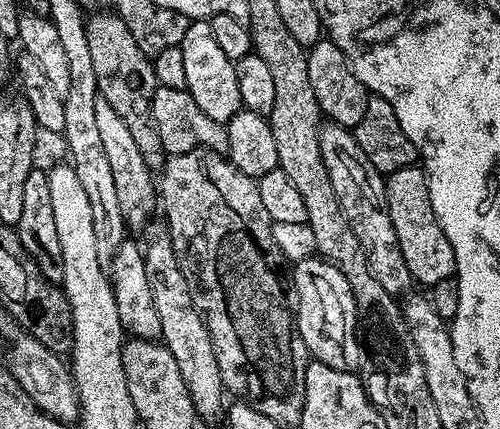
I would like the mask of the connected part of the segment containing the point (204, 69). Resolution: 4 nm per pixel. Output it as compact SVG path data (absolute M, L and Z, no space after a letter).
M190 21L180 48L183 52L183 69L187 71L185 89L189 91L197 107L207 112L207 116L211 116L211 120L222 124L229 122L231 116L243 109L239 96L239 80L235 76L235 64L219 49L209 21Z

